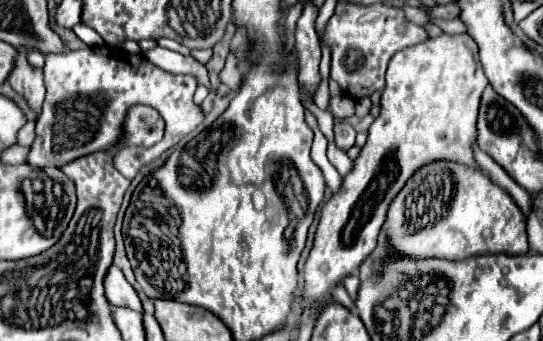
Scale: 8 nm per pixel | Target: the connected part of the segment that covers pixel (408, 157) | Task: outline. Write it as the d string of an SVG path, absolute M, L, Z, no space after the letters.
M441 34L417 46L399 50L391 58L387 70L387 86L381 96L381 114L371 124L367 144L355 160L353 170L343 178L341 190L333 194L333 198L321 208L321 220L315 234L313 250L305 262L307 266L303 298L305 302L309 302L309 306L315 306L317 302L327 304L331 288L343 282L345 276L355 274L363 260L375 250L377 234L383 226L389 202L395 198L395 194L403 188L403 184L415 170L433 160L459 160L463 164L477 166L471 152L471 144L475 144L477 110L481 92L487 84L489 82L479 62L479 48L469 34Z

